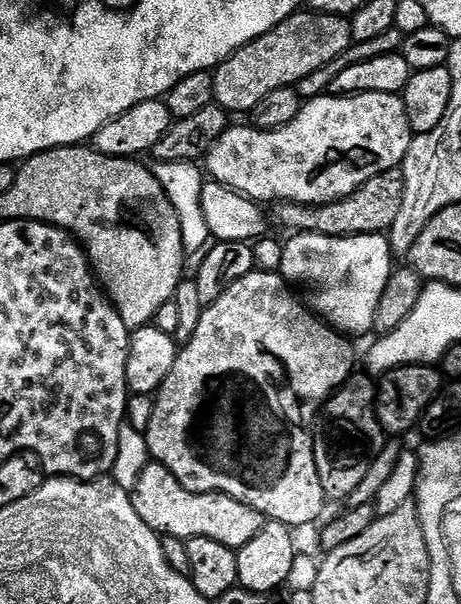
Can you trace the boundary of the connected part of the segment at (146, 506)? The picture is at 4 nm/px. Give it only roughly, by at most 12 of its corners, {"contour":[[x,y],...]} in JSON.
{"contour":[[147,463],[136,500],[151,528],[228,548],[264,530],[253,504],[185,488]]}

